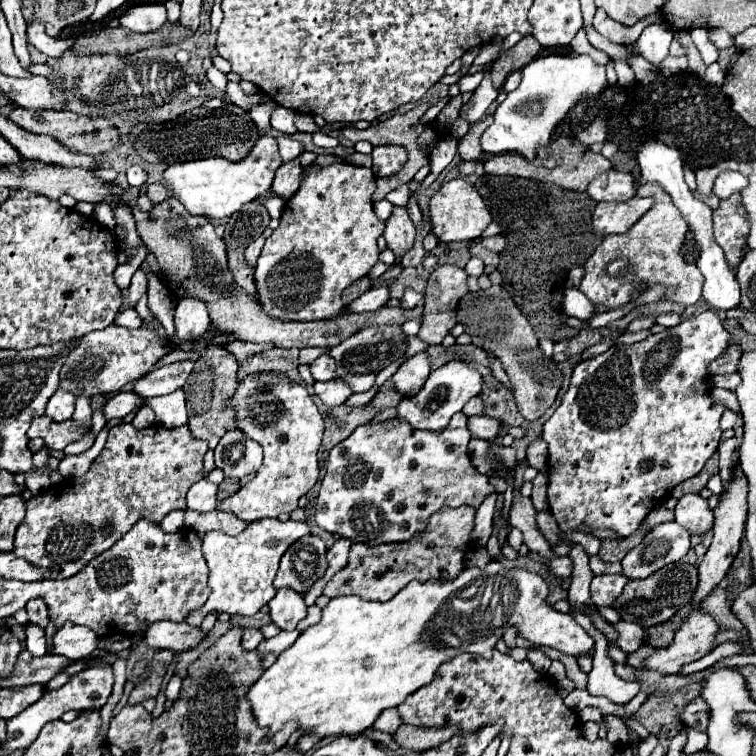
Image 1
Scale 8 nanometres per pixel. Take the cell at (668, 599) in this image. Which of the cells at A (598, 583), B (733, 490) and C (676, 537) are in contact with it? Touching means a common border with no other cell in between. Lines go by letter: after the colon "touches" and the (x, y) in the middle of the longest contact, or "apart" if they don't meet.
A: touches (621, 593)
B: touches (696, 584)
C: touches (655, 571)

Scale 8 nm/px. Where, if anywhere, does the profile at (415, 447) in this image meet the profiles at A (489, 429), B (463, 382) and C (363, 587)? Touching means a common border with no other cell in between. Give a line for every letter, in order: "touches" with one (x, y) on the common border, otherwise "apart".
A: touches (467, 428)
B: touches (425, 429)
C: touches (416, 532)

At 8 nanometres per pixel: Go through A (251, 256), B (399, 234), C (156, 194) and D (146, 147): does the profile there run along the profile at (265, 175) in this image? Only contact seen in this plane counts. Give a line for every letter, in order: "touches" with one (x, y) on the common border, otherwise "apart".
A: apart
B: apart
C: touches (165, 186)
D: touches (219, 157)

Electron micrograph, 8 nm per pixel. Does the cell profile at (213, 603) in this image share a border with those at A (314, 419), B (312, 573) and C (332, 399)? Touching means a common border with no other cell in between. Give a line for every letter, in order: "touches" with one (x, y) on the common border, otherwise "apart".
A: touches (263, 518)
B: touches (281, 557)
C: apart

